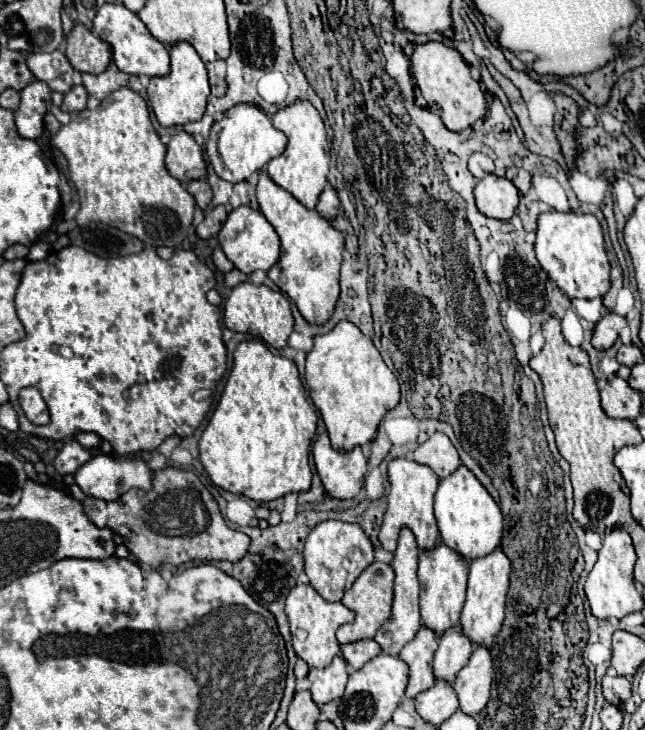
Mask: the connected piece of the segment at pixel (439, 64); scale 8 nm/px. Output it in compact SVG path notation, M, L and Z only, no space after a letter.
M426 42L416 46L412 54L412 76L416 86L422 90L428 100L428 108L436 112L448 130L460 132L472 126L476 120L486 114L486 94L478 80L470 76L470 66L464 62L462 54L456 48L444 46L442 42Z

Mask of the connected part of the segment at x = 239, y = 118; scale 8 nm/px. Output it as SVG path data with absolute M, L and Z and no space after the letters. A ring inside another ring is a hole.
M236 104L224 112L224 118L210 130L206 154L216 174L228 182L248 180L250 174L260 172L272 158L280 156L286 148L288 138L276 130L266 112L254 104Z

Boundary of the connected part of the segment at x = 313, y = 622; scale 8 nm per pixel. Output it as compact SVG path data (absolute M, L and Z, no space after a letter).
M298 584L290 590L286 598L286 614L290 618L292 646L296 654L312 668L326 668L332 662L332 658L340 652L336 630L356 618L354 610L346 608L342 602L326 602L320 598L320 594L310 584Z

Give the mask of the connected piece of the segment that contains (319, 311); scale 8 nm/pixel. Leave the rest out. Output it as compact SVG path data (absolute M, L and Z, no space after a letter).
M264 170L260 172L260 180L256 186L256 198L262 214L274 226L282 242L280 260L268 270L268 278L296 302L300 314L308 322L324 324L332 316L340 294L338 278L344 250L344 234L336 230L318 210L306 208L290 192L274 184Z

